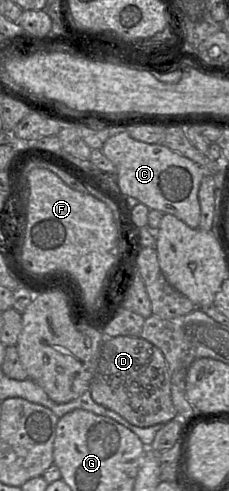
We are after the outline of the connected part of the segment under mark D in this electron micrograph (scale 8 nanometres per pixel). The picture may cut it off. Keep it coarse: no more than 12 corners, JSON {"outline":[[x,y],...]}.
{"outline":[[105,338],[89,390],[137,427],[177,417],[158,347]]}

